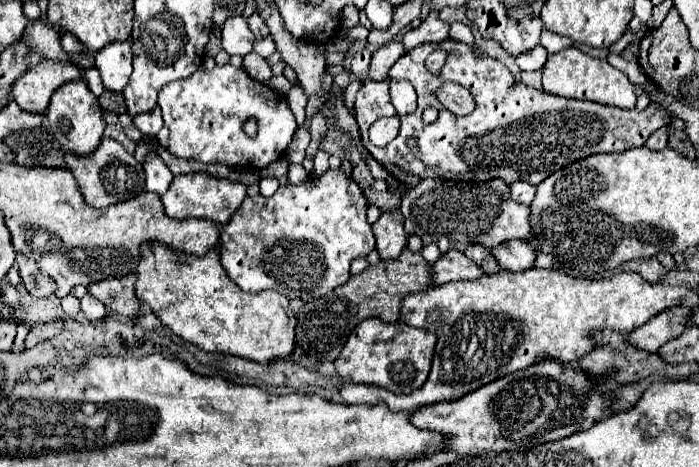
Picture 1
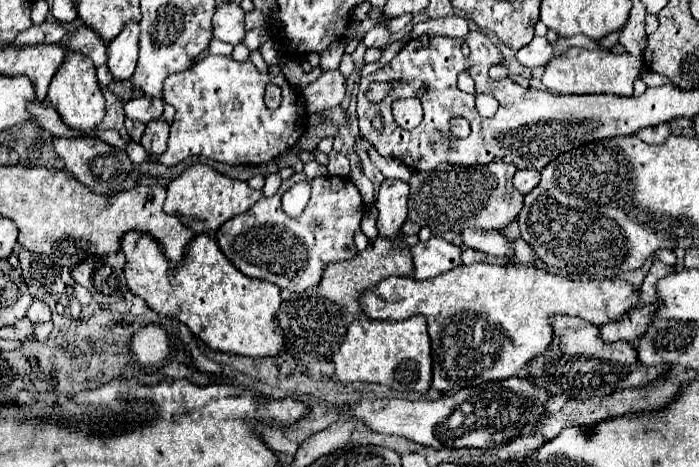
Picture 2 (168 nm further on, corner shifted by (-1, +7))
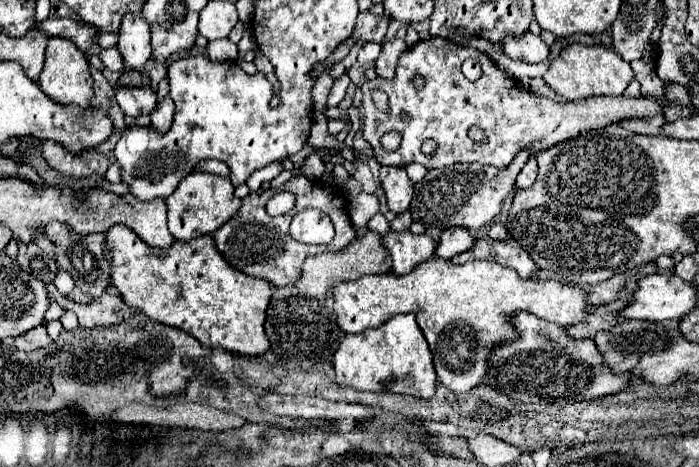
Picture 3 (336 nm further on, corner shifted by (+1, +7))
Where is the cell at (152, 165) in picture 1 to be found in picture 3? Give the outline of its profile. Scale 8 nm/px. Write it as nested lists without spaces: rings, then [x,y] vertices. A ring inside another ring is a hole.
[[[166,96],[164,100],[158,102],[156,110],[150,114],[150,118],[152,118],[152,128],[154,128],[156,132],[160,132],[160,134],[168,132],[168,128],[170,128],[170,124],[172,124],[172,114],[174,114],[174,102],[170,100],[170,96]]]

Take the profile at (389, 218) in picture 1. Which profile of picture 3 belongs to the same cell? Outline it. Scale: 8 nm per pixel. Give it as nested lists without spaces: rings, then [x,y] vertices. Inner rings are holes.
[[[382,166],[380,168],[380,186],[386,196],[388,210],[402,214],[408,210],[414,186],[406,176],[406,170],[400,166]]]

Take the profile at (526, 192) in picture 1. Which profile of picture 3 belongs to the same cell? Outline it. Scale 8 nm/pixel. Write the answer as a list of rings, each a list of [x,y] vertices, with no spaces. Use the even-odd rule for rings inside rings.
[[[530,156],[530,160],[524,164],[522,172],[520,172],[518,178],[516,178],[516,188],[520,188],[520,190],[530,188],[530,186],[534,184],[536,176],[538,176],[538,164],[536,164],[536,158]]]

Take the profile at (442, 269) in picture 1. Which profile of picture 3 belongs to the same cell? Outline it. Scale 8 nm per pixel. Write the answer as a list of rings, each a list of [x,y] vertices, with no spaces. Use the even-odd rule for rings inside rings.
[[[388,232],[384,236],[384,246],[392,254],[392,272],[394,274],[408,274],[412,272],[418,264],[434,258],[436,252],[436,240],[422,234],[414,236],[410,232],[398,234],[398,232]]]

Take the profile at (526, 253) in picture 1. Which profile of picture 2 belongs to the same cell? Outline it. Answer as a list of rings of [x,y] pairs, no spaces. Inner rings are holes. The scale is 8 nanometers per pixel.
[[[464,228],[462,232],[462,246],[480,250],[490,256],[512,256],[512,244],[496,230],[496,232],[480,232],[472,228]]]

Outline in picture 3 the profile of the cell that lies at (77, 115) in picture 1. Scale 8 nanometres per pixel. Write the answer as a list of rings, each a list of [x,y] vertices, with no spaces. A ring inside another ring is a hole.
[[[50,38],[48,52],[46,52],[46,64],[40,76],[40,88],[44,94],[48,94],[58,104],[76,104],[80,108],[90,108],[92,96],[94,96],[94,80],[90,74],[90,64],[82,50],[78,50],[70,40],[66,38]]]

